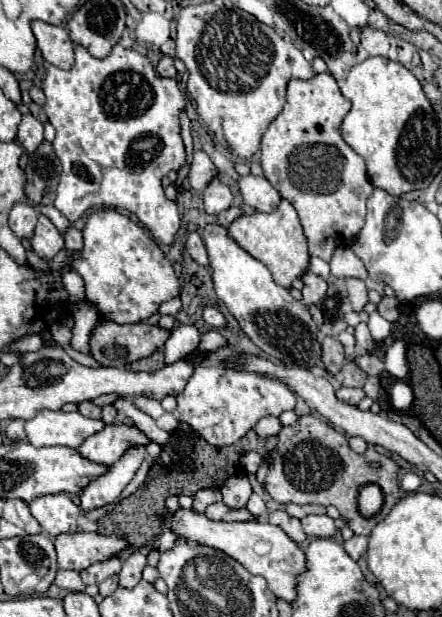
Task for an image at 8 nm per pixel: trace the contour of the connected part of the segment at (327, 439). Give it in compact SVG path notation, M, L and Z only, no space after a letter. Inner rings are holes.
M314 414L300 416L296 424L284 426L278 434L278 446L270 454L270 468L266 474L264 488L266 492L282 504L322 504L322 506L336 506L340 516L352 528L354 534L368 536L372 528L390 512L390 508L400 498L400 480L398 480L400 466L378 454L372 444L368 444L364 454L356 454L348 446L348 436L336 432L330 424ZM372 464L378 464L374 468ZM366 484L376 484L384 492L384 506L382 510L372 516L364 518L358 510L358 492Z

